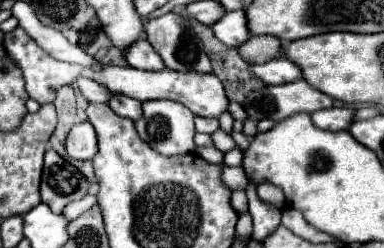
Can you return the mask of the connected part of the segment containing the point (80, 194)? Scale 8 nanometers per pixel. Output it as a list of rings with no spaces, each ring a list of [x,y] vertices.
[[[53,149],[45,153],[45,165],[41,175],[41,201],[51,207],[53,213],[61,213],[63,207],[75,199],[83,199],[89,183],[87,179]]]

